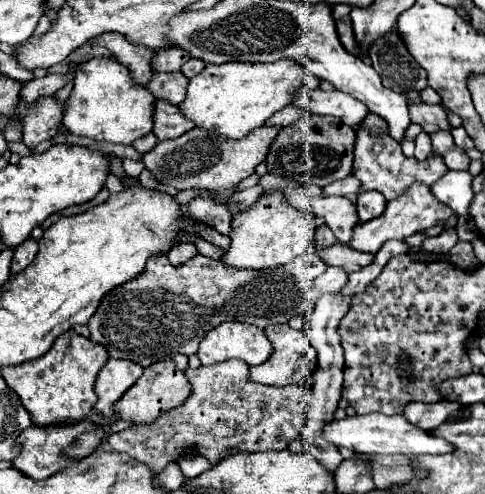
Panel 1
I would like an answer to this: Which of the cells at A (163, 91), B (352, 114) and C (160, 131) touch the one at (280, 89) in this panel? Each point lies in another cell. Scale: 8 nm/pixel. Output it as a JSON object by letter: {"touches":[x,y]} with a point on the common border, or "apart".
{"A":{"touches":[185,93]},"B":{"touches":[300,89]},"C":{"touches":[186,117]}}

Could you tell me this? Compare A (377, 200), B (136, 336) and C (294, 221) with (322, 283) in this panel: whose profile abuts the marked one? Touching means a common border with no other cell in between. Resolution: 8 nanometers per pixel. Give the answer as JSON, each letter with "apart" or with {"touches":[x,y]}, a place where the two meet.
{"A":"apart","B":{"touches":[315,278]},"C":"apart"}

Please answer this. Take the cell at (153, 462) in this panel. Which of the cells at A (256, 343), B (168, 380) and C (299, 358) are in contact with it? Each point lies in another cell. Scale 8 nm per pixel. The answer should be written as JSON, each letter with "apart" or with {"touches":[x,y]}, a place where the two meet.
{"A":{"touches":[227,360]},"B":{"touches":[174,406]},"C":{"touches":[272,384]}}

